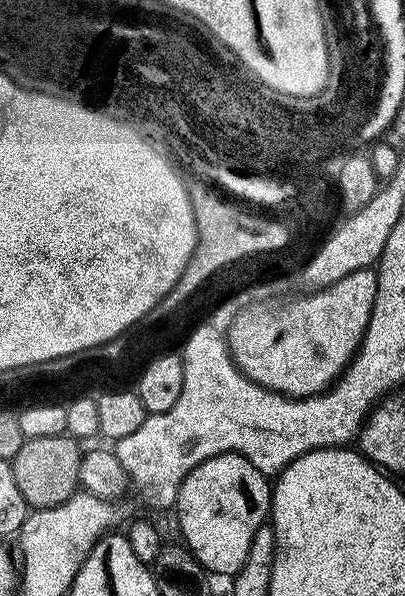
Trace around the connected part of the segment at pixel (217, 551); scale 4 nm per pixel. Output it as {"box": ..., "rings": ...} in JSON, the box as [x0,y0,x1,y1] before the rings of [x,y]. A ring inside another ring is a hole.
{"box":[177,452,271,578],"rings":[[[224,452],[218,456],[207,458],[199,466],[192,468],[183,478],[177,491],[177,524],[181,527],[180,539],[186,548],[205,569],[206,573],[232,578],[241,569],[247,550],[251,546],[251,538],[255,538],[255,530],[266,523],[271,512],[270,481],[247,462],[237,452]]]}

